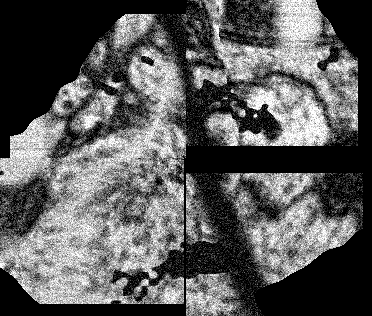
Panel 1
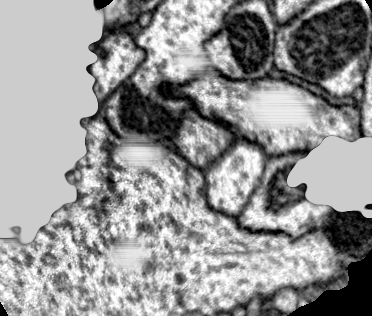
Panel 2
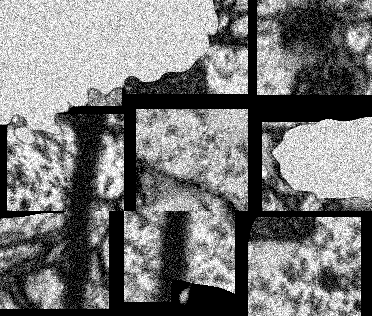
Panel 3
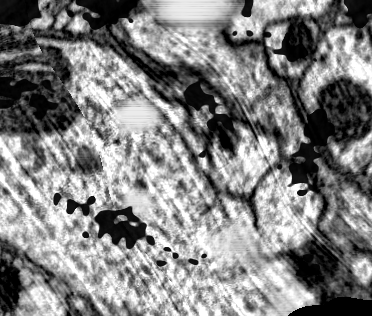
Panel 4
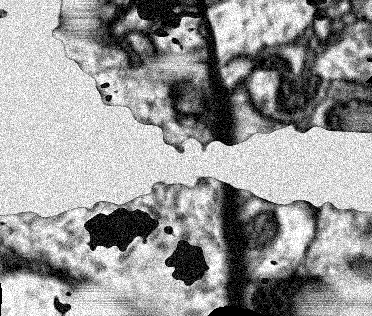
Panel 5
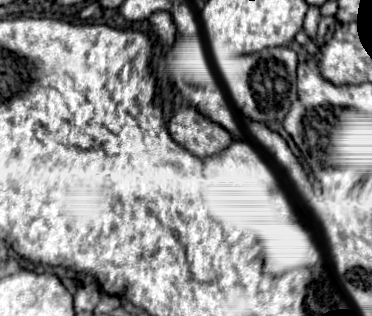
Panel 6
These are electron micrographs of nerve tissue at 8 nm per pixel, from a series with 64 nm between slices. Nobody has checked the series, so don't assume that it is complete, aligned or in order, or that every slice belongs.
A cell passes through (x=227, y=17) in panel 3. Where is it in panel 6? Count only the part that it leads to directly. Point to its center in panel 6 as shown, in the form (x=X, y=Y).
(x=112, y=0)

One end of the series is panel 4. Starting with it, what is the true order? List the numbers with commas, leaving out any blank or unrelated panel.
4, 3, 1, 6, 5, 2

